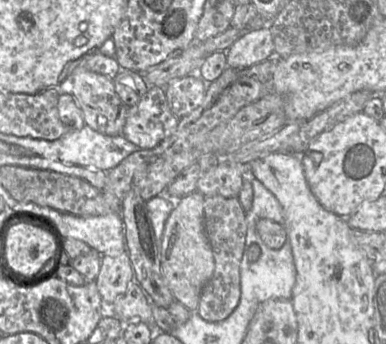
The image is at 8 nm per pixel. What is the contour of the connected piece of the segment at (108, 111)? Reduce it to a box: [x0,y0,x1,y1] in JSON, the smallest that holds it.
[71,65,129,135]

